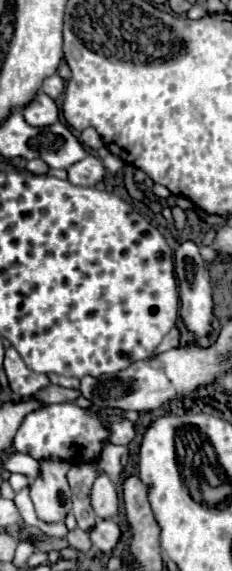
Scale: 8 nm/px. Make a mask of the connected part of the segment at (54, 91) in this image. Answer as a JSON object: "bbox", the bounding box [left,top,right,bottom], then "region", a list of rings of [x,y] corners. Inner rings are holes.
{"bbox":[42,73,64,99],"region":[[[54,73],[52,77],[44,79],[44,83],[42,83],[42,91],[44,91],[46,95],[50,95],[52,99],[60,97],[60,93],[64,91],[64,81],[62,81],[62,77],[60,77],[58,73]]]}

